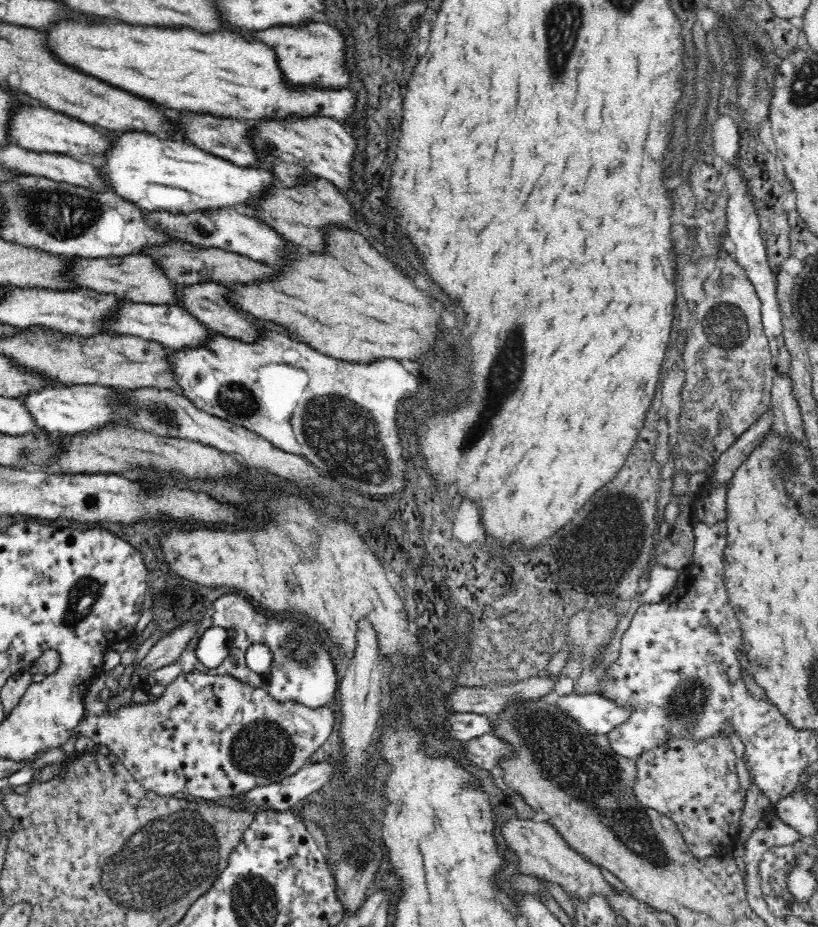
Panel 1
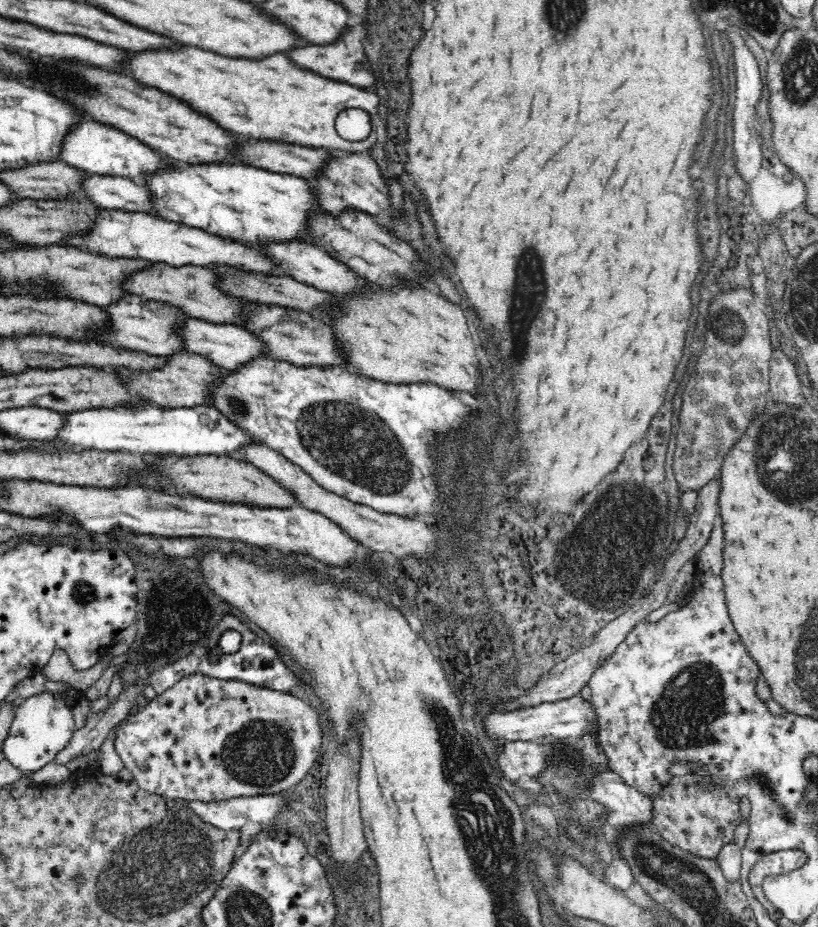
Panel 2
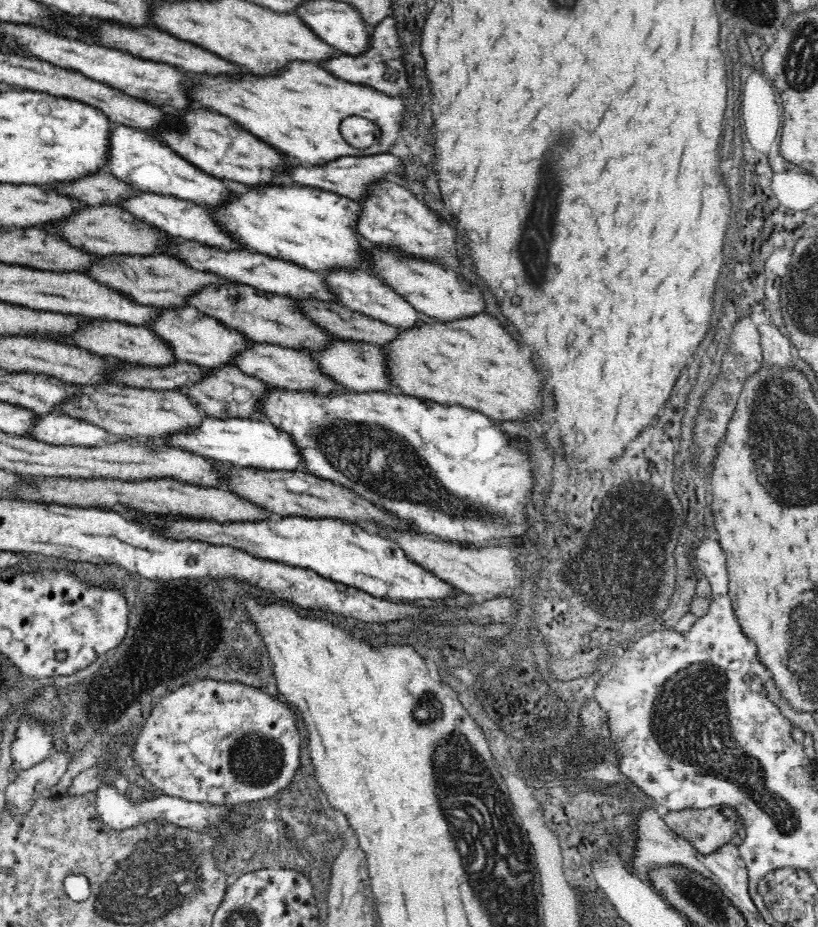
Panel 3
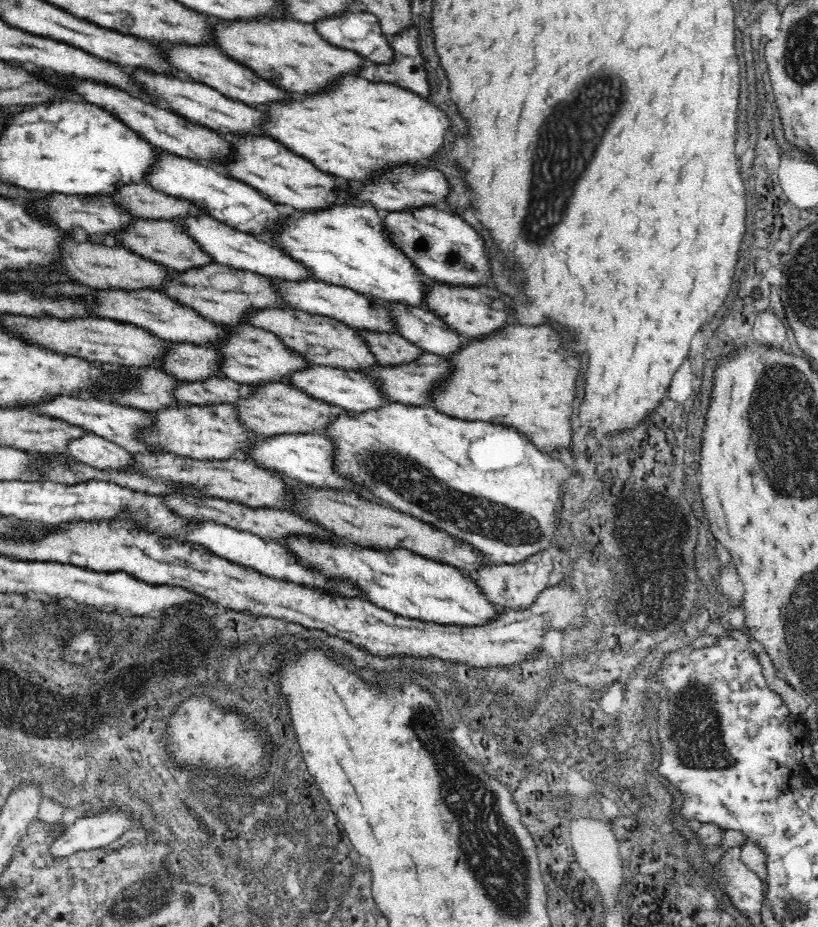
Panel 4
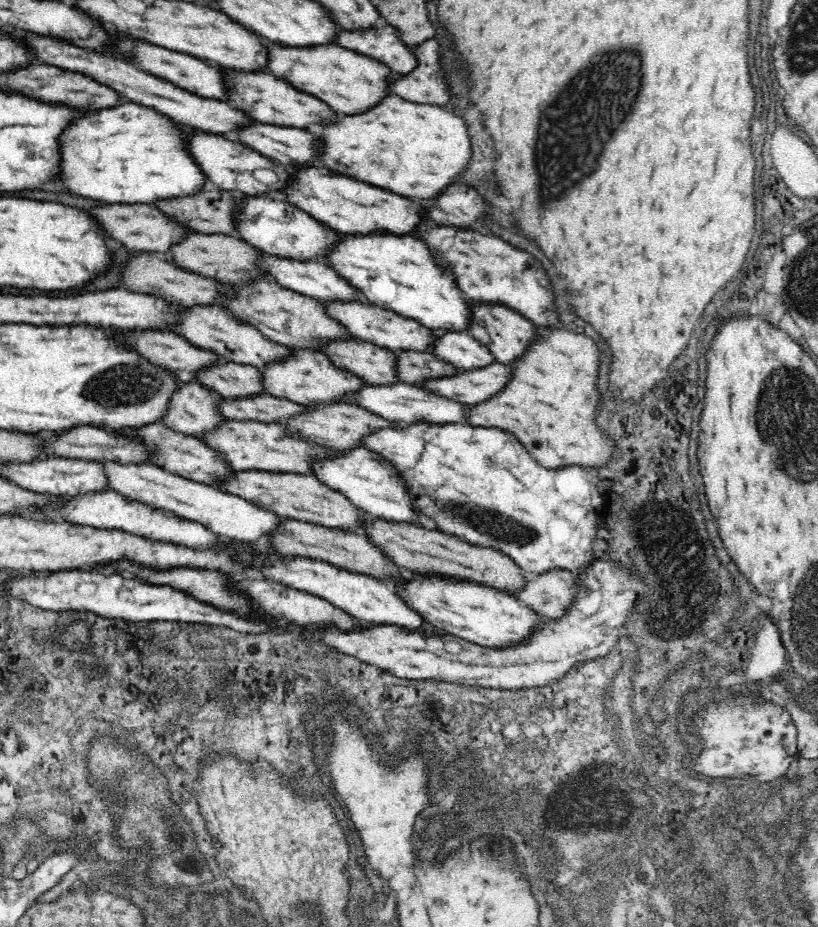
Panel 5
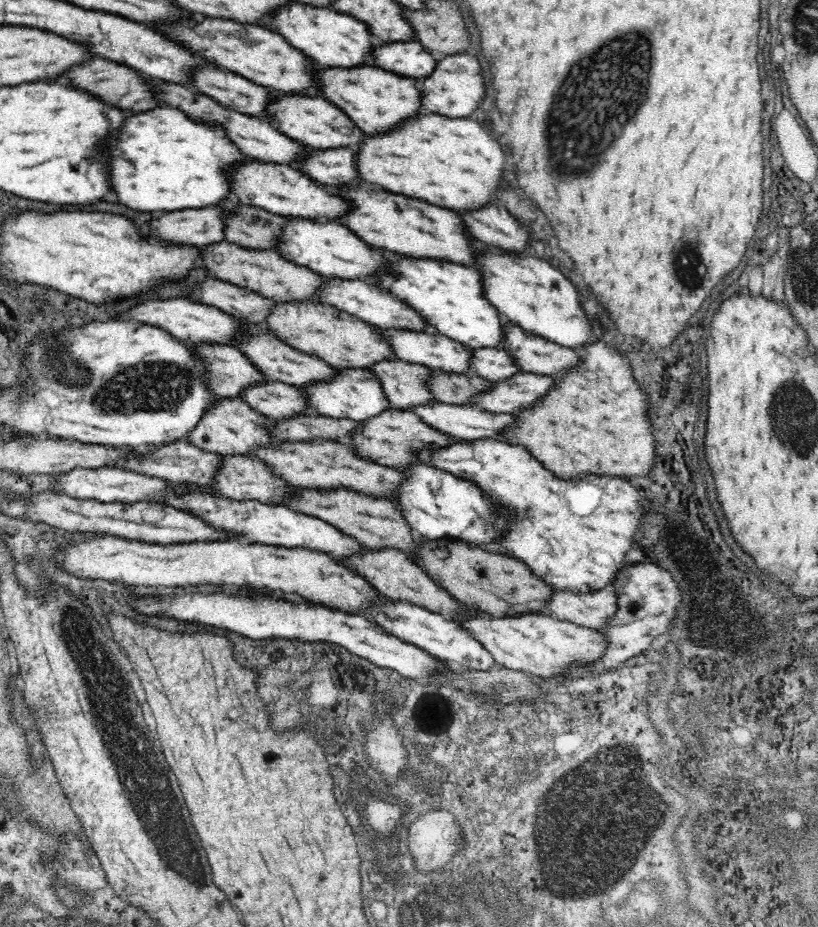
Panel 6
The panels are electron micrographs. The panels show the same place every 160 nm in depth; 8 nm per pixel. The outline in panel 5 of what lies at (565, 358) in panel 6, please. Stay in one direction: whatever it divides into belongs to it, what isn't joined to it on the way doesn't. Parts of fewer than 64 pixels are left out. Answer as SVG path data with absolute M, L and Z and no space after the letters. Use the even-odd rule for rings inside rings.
M472 301L470 303L473 307L473 319L468 333L480 344L487 346L499 363L513 366L528 354L529 346L533 345L542 335L526 317L522 317L520 313L506 307L506 305L482 304Z

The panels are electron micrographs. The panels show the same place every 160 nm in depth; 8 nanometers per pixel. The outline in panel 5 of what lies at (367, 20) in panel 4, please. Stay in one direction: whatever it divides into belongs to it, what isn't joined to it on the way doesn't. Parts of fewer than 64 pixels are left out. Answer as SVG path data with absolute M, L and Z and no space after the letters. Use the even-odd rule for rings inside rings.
M383 24L367 31L342 30L337 34L336 44L356 51L386 64L394 74L410 75L419 65L417 56L402 40L399 32L390 24Z

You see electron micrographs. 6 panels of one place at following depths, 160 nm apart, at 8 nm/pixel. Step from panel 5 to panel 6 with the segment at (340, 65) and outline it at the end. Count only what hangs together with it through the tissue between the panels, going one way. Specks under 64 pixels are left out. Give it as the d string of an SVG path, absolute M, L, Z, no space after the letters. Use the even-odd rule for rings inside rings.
M375 65L318 69L318 81L322 85L324 98L344 111L370 138L386 136L404 123L427 113L422 103L426 91L419 80L394 74Z

